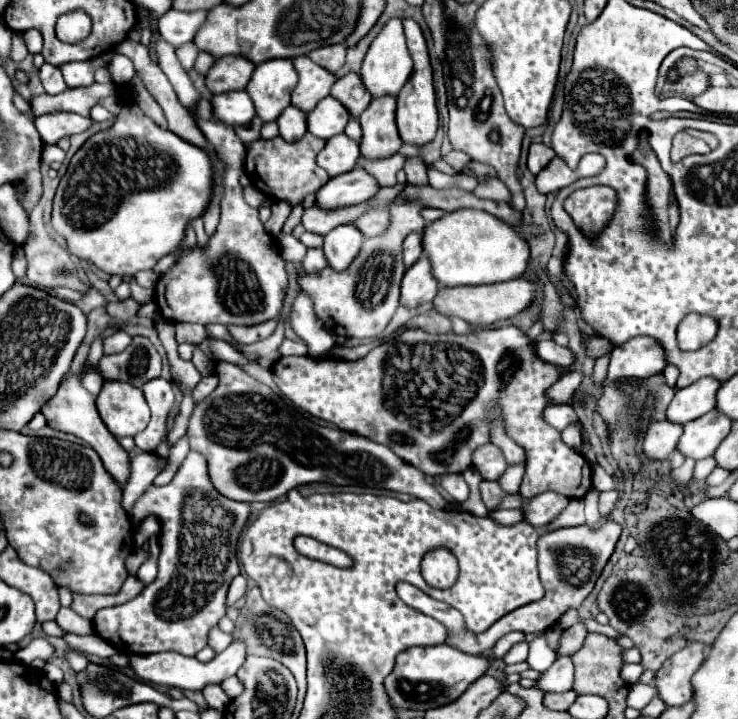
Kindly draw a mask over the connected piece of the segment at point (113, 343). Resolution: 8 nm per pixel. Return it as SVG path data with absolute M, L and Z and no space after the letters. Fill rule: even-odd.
M117 330L117 332L113 332L111 336L107 336L107 338L103 340L105 354L117 354L117 352L123 352L129 344L131 344L131 336L125 334L123 330Z

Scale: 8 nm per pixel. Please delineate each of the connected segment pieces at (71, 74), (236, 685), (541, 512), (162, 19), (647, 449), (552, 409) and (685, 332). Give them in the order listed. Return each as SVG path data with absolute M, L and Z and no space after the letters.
M95 58L87 62L67 62L59 68L69 88L79 88L79 86L91 86L95 82L95 70L105 68L105 66L107 62L103 58Z
M233 676L233 678L227 678L227 680L223 682L223 690L225 690L225 694L233 700L233 698L237 698L237 696L243 692L243 684L237 680L237 676Z
M543 492L535 498L529 498L523 504L523 520L531 526L547 526L565 506L569 504L569 498L555 494L555 492Z
M169 10L167 14L159 16L159 34L165 42L169 42L173 48L179 48L181 44L187 44L197 34L199 26L205 22L207 12L179 12Z
M651 422L645 440L643 440L643 452L649 460L665 460L677 446L677 440L683 432L681 424L673 422Z
M551 404L551 406L547 406L545 412L543 412L543 418L545 418L553 428L557 428L559 432L561 432L567 424L571 424L571 422L577 424L577 422L579 422L575 410L573 410L569 404Z
M689 314L677 328L677 346L683 352L695 352L709 344L717 334L717 322L711 316Z

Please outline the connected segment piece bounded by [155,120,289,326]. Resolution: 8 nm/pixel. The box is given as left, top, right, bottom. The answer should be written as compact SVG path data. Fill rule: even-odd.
M197 120L197 126L227 164L223 176L225 196L221 198L221 222L205 248L183 250L177 266L159 278L155 286L155 304L163 318L175 322L255 326L277 318L283 308L289 282L285 260L279 254L277 240L263 230L259 210L243 200L239 176L243 174L247 152L235 130L215 120Z

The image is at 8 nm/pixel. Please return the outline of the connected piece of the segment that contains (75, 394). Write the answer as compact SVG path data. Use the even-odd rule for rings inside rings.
M81 368L77 374L69 374L63 378L63 382L59 384L59 390L55 396L51 396L43 406L41 406L41 414L45 416L47 424L53 430L61 430L61 432L71 432L75 436L79 436L81 440L85 440L103 460L105 468L109 474L113 474L113 478L123 486L127 476L129 476L129 454L121 448L121 444L115 440L115 436L107 430L107 426L103 424L103 420L99 418L99 412L95 408L95 400L97 394L103 386L103 376L99 374L97 368Z

